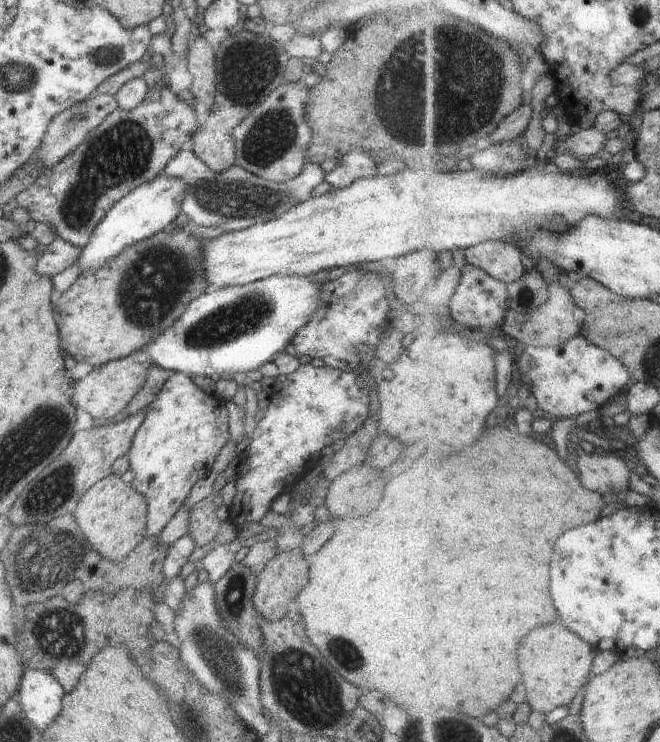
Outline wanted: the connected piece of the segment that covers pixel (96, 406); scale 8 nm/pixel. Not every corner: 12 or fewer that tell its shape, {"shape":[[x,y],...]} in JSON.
{"shape":[[132,356],[72,383],[76,410],[95,424],[127,409],[144,387]]}

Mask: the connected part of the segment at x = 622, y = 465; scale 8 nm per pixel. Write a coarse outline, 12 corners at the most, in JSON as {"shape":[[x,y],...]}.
{"shape":[[615,452],[580,458],[586,488],[607,497],[632,489],[632,470]]}

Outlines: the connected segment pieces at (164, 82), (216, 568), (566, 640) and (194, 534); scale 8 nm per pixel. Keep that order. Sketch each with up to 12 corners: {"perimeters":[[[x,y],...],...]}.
{"perimeters":[[[165,72],[16,194],[82,249],[201,118]],[[241,540],[216,545],[199,562],[215,584],[238,558]],[[560,624],[522,642],[532,710],[570,706],[594,650]],[[212,497],[190,509],[189,536],[196,546],[216,540],[223,522]]]}

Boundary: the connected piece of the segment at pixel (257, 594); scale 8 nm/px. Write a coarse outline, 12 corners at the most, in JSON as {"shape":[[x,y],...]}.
{"shape":[[299,549],[277,553],[257,576],[253,604],[277,622],[308,585]]}

